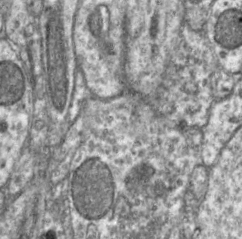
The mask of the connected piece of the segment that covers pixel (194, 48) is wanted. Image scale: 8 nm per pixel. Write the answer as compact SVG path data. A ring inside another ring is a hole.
M184 23L180 40L173 51L160 85L145 100L169 122L181 127L204 127L209 119L209 111L216 100L213 96L211 77L219 67L203 31L193 30Z

